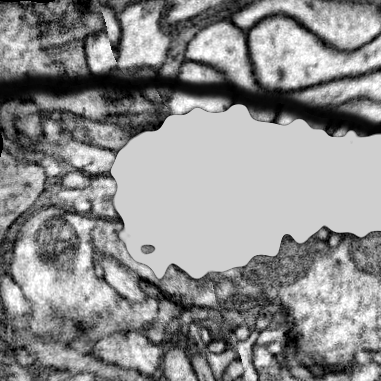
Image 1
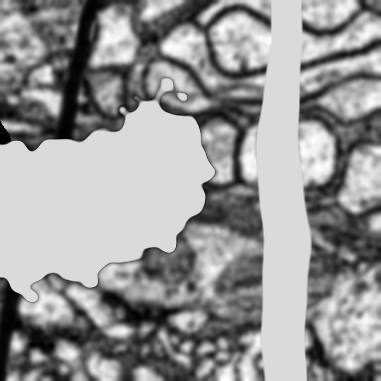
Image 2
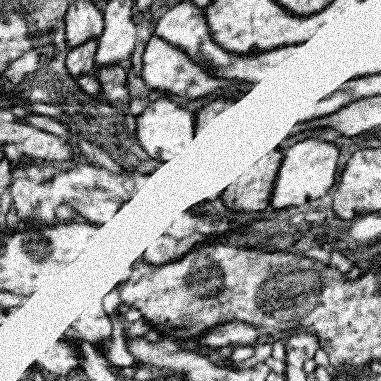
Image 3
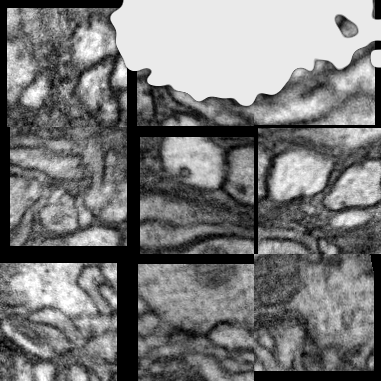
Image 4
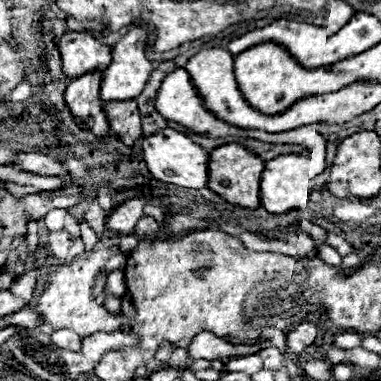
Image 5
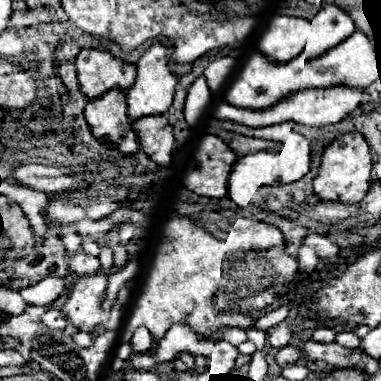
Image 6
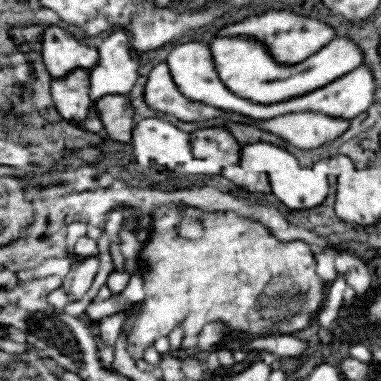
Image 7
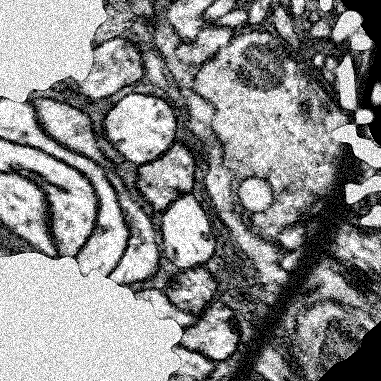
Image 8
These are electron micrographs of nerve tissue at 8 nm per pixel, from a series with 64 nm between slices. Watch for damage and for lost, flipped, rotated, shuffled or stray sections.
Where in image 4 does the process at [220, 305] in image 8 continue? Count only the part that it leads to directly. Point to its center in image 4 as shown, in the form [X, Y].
[93, 85]

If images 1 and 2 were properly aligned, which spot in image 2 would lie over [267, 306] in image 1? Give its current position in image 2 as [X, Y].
[248, 325]

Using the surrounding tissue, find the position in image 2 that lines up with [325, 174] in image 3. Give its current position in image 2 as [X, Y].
[325, 167]

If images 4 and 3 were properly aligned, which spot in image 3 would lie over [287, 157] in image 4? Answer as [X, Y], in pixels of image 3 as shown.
[292, 158]

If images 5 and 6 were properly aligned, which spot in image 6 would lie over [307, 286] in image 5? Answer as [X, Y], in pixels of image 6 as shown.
[280, 283]

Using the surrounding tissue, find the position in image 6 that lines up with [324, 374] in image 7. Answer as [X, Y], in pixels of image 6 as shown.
[289, 352]

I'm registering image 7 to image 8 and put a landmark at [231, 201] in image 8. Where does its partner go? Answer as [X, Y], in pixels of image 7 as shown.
[197, 206]

